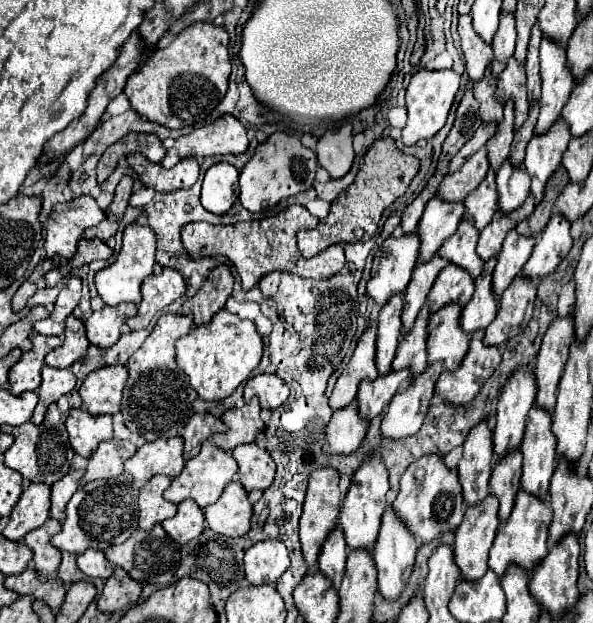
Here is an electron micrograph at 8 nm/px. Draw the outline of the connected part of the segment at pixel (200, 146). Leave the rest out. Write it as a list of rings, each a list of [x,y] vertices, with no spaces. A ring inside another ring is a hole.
[[[231,114],[217,118],[215,122],[193,130],[187,136],[175,140],[175,146],[167,150],[161,166],[173,168],[185,156],[221,156],[243,154],[249,146],[247,128]]]

